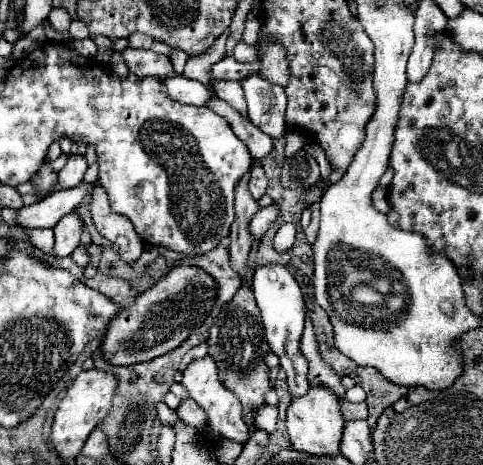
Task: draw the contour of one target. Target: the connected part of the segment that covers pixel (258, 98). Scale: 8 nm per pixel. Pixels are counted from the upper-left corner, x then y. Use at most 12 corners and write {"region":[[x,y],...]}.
{"region":[[261,73],[241,79],[251,123],[273,139],[287,131],[285,87]]}

